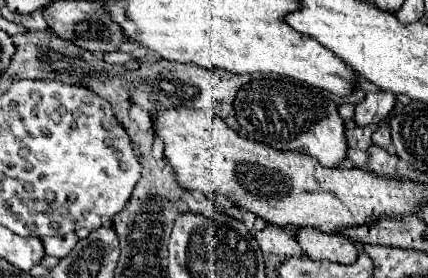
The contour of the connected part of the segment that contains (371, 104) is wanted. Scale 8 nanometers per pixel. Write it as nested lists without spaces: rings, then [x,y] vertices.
[[[385,90],[369,92],[365,96],[365,100],[359,102],[355,108],[357,126],[369,126],[369,124],[385,120],[387,114],[395,108],[395,104],[397,104],[397,100],[395,100],[393,92],[385,92]]]

